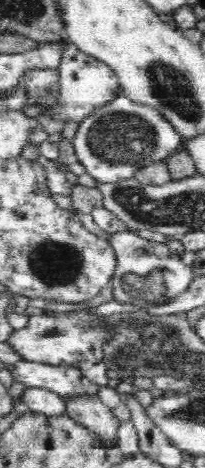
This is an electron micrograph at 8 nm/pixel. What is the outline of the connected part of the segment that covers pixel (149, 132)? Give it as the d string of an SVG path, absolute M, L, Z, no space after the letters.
M121 89L109 103L98 107L80 122L71 140L77 164L82 165L86 174L94 178L98 185L133 180L139 171L164 163L185 147L183 139L159 112L132 102Z

